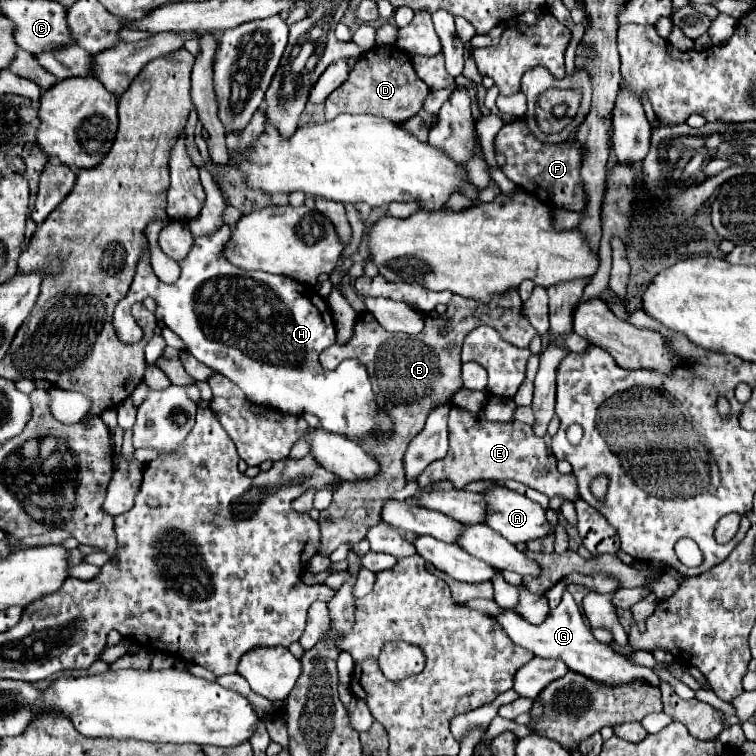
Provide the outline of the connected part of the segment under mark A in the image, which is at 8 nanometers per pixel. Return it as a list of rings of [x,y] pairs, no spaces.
[[[494,487],[488,493],[484,493],[486,503],[488,503],[488,515],[486,515],[486,525],[490,525],[496,533],[500,533],[504,539],[508,539],[510,543],[518,545],[518,543],[528,543],[532,539],[544,539],[552,533],[552,527],[546,519],[546,511],[530,501],[528,497],[516,495],[510,489],[504,487]]]

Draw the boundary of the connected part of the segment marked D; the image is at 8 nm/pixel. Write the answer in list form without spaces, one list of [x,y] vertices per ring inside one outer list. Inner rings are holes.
[[[396,45],[372,47],[358,59],[348,81],[326,99],[326,119],[330,121],[342,113],[370,113],[388,117],[394,123],[404,123],[422,109],[428,93],[430,89],[418,79],[412,59],[404,51],[398,51]]]

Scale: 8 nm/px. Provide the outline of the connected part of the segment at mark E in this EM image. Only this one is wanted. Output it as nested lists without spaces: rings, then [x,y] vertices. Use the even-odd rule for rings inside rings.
[[[452,407],[450,419],[448,419],[448,431],[450,431],[450,449],[446,459],[438,459],[426,467],[426,471],[418,477],[418,485],[434,485],[442,479],[448,479],[454,483],[456,489],[462,489],[464,485],[472,481],[498,481],[498,479],[514,479],[518,483],[524,483],[546,497],[562,497],[568,501],[576,501],[578,485],[572,473],[562,475],[556,471],[556,457],[548,451],[544,439],[536,437],[532,433],[532,427],[520,421],[514,423],[490,423],[484,419],[482,413],[470,413],[460,407]]]

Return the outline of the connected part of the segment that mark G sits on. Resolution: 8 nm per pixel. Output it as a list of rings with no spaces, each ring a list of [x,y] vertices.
[[[564,591],[560,605],[554,611],[550,611],[550,615],[546,617],[546,621],[542,625],[530,625],[514,611],[496,615],[496,621],[502,625],[502,629],[508,633],[508,637],[516,645],[520,645],[544,659],[562,659],[570,671],[588,675],[588,679],[594,679],[596,683],[602,683],[606,687],[618,687],[622,683],[636,683],[636,681],[650,683],[654,687],[660,687],[660,683],[662,683],[660,677],[652,669],[642,667],[642,665],[634,663],[630,657],[624,657],[624,655],[612,651],[610,645],[596,641],[590,627],[586,627],[578,605],[574,603],[574,599],[568,591]]]

